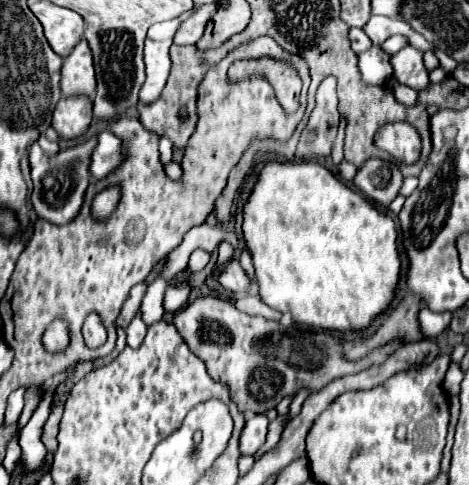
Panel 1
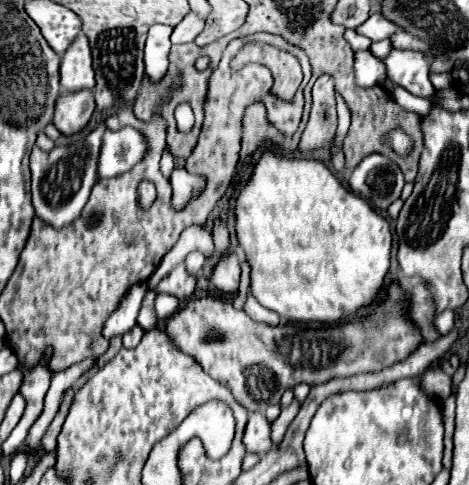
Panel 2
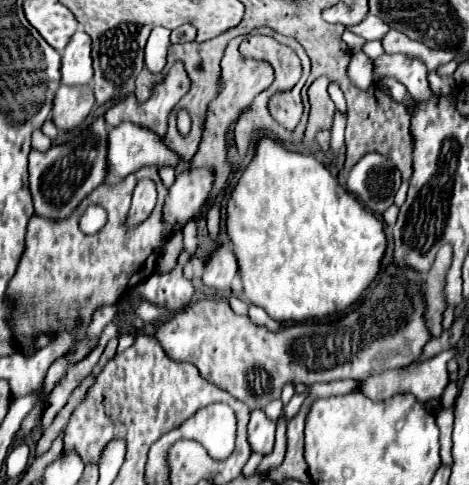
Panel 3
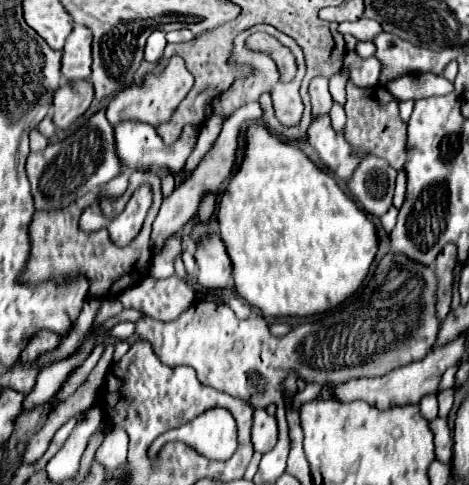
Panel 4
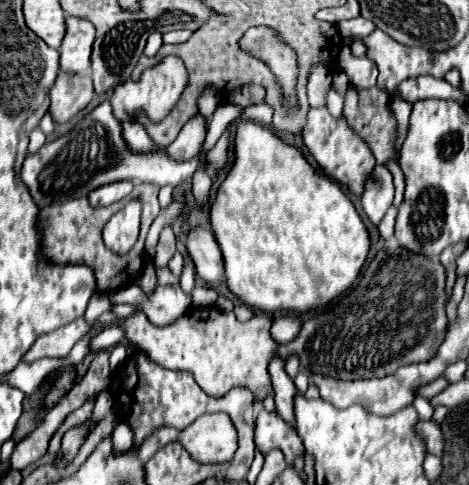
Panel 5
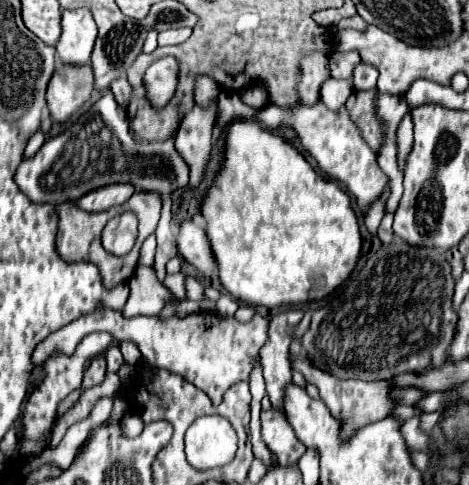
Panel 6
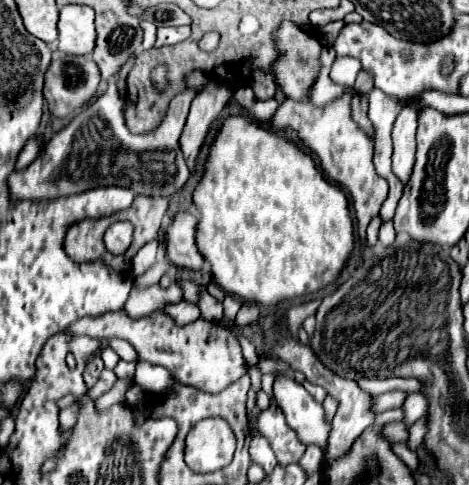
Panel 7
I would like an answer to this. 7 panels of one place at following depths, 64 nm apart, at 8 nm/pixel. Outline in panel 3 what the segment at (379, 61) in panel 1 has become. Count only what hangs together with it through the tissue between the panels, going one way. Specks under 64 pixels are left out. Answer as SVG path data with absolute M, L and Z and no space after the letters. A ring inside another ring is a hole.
M356 52L356 54L352 54L348 74L350 74L350 80L358 88L366 90L368 86L374 84L374 62L364 52Z

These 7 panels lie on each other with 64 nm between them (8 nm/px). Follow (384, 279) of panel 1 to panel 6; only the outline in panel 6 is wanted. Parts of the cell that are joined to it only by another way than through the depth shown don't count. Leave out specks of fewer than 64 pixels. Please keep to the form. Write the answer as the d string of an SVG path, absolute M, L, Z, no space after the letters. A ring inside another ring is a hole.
M234 120L226 136L226 160L202 202L202 216L208 222L222 286L248 306L300 306L332 296L354 272L362 234L348 194L316 174L306 158L284 138L270 134L256 120Z

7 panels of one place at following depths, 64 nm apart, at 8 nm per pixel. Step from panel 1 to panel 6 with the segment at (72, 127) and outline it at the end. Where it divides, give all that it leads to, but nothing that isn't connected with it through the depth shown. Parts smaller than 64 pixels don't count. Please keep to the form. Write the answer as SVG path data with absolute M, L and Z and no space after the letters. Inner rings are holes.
M58 64L46 92L50 116L54 122L66 122L92 94L92 68L72 68Z

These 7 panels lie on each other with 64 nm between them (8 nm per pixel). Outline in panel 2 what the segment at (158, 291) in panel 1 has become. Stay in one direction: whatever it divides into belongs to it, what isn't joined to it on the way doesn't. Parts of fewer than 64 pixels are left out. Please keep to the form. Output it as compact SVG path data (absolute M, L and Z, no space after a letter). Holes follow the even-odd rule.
M147 291L137 317L137 324L143 330L148 331L157 324L157 316L154 310L154 302L157 295L153 291Z

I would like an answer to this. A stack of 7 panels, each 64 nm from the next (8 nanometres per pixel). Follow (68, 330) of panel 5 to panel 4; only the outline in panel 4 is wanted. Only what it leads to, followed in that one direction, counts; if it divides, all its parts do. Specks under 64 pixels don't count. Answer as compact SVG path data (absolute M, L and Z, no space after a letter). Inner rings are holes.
M48 330L38 332L38 334L26 344L26 348L22 350L20 360L22 360L22 362L34 362L40 354L54 350L54 348L60 344L60 338L62 338L62 334L56 334L56 332L48 332Z

